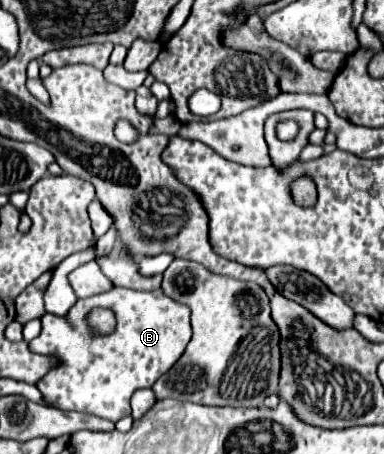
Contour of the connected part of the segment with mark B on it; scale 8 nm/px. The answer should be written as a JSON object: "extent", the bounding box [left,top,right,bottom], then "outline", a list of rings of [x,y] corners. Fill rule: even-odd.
{"extent":[29,286,191,422],"outline":[[[113,286],[109,292],[77,300],[71,308],[71,312],[61,318],[55,314],[45,314],[41,318],[41,334],[29,342],[29,350],[45,356],[59,358],[59,368],[51,368],[39,382],[37,388],[43,392],[45,400],[49,400],[55,408],[61,410],[77,410],[87,412],[93,416],[107,418],[111,422],[117,422],[123,416],[131,414],[129,400],[135,390],[151,388],[185,352],[185,346],[191,340],[191,310],[185,304],[179,304],[163,294],[163,290],[151,290],[151,292],[137,292],[129,288]],[[93,308],[109,308],[115,314],[117,326],[111,334],[99,334],[91,330],[87,316]]]}

